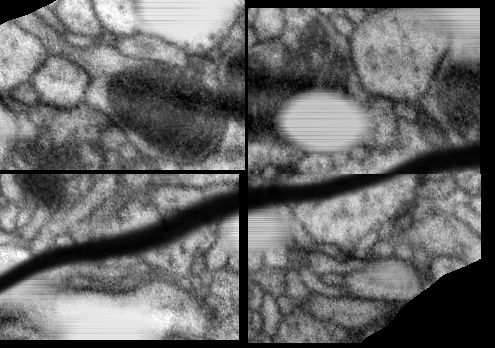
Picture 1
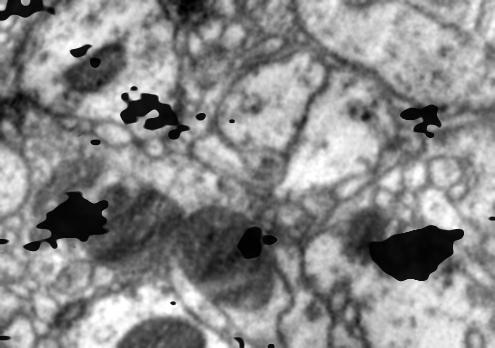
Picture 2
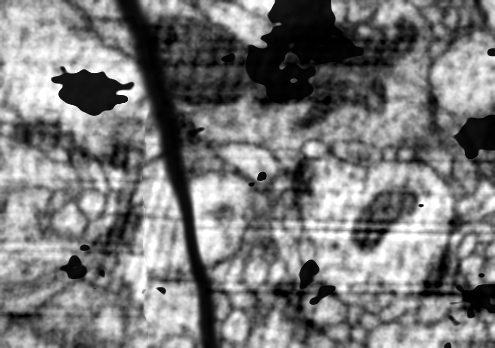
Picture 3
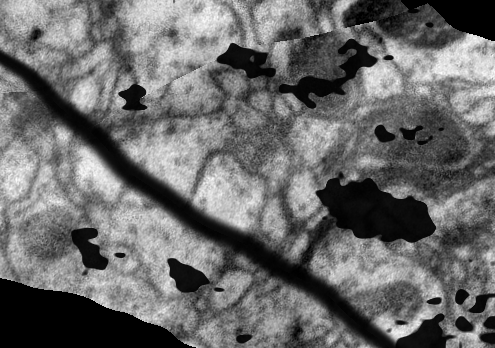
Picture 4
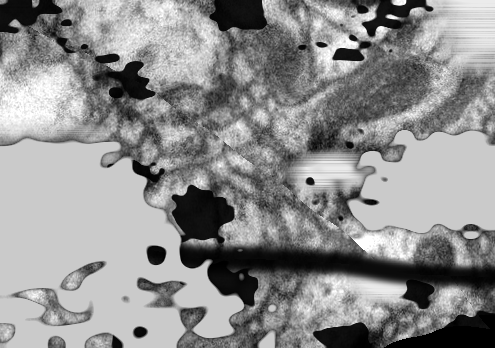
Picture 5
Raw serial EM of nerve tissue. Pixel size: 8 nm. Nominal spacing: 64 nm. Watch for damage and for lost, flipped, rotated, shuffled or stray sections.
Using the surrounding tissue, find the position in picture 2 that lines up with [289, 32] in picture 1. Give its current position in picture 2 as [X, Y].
[65, 254]

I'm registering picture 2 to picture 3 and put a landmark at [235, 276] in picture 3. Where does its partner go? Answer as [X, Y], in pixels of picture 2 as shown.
[250, 40]

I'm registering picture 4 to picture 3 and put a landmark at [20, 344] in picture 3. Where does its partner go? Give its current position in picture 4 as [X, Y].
[27, 131]

